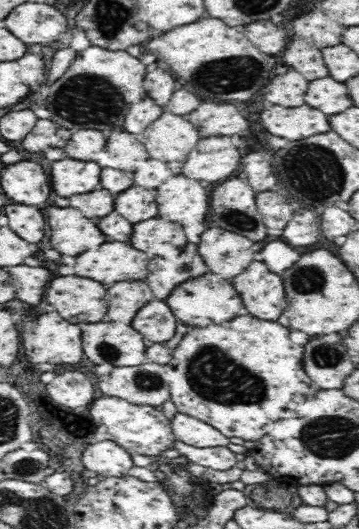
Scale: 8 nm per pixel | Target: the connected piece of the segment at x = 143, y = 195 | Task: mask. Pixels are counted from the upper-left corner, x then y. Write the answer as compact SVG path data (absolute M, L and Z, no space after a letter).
M130 187L116 197L116 211L132 223L152 219L158 215L158 205L154 201L156 191L144 187Z

